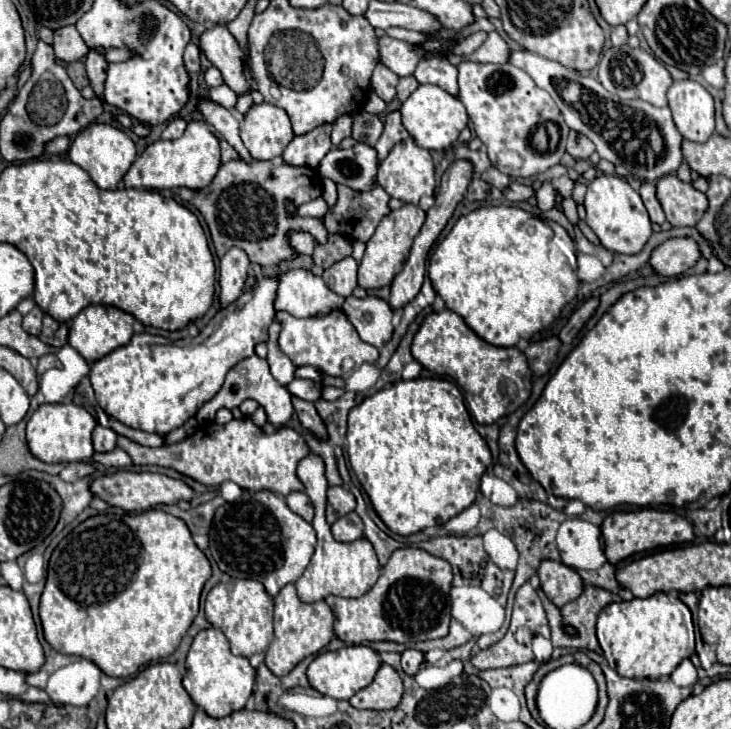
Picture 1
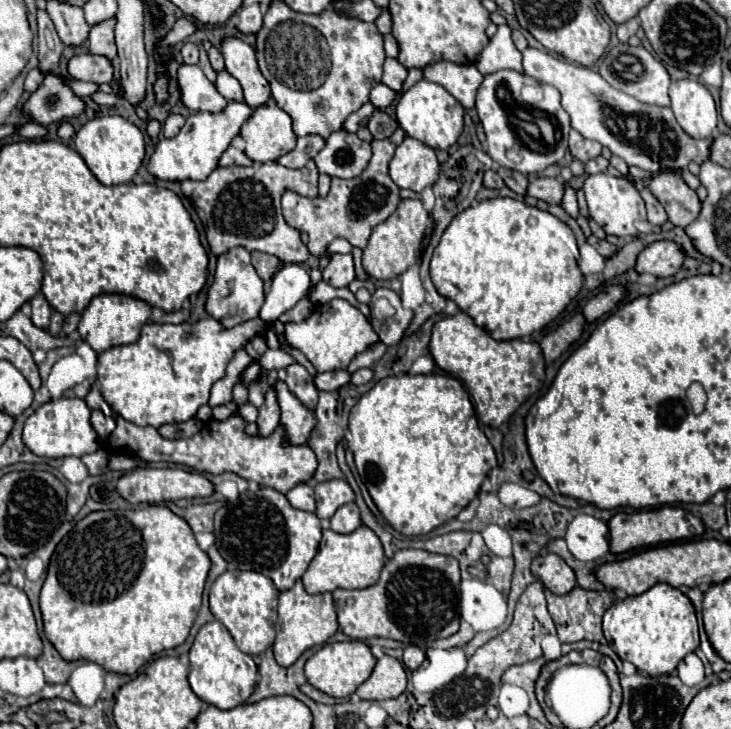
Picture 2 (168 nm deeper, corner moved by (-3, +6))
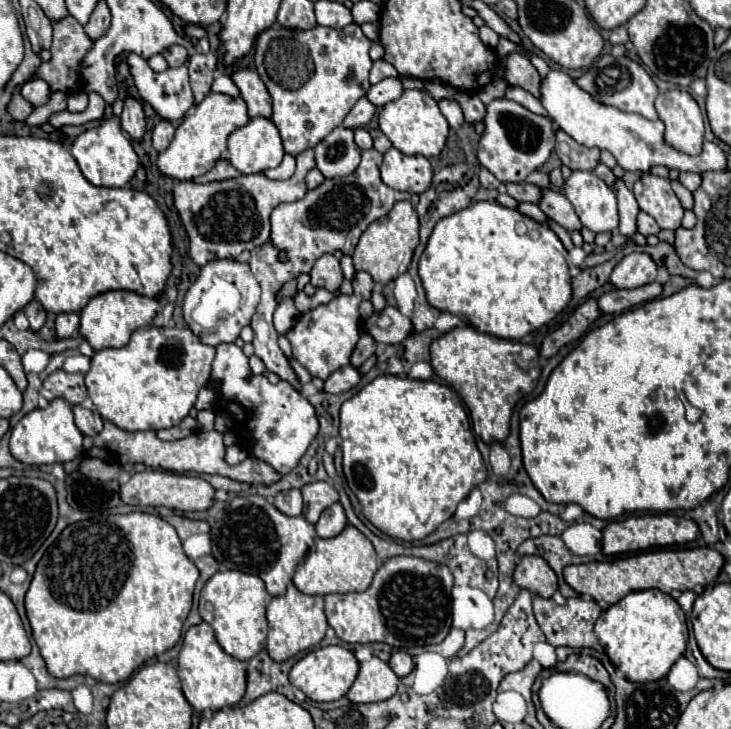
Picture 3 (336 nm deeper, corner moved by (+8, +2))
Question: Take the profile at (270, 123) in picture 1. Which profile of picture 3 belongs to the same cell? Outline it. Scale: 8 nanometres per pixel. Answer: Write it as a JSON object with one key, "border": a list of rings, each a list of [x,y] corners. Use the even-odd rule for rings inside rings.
{"border":[[[251,118],[245,126],[231,132],[229,162],[241,174],[255,174],[275,168],[283,160],[283,144],[277,126],[269,118]]]}

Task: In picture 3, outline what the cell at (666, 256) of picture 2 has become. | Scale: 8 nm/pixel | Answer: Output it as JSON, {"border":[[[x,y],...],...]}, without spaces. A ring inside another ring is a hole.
{"border":[[[645,252],[627,254],[613,270],[611,284],[615,288],[639,288],[657,278],[657,264]]]}

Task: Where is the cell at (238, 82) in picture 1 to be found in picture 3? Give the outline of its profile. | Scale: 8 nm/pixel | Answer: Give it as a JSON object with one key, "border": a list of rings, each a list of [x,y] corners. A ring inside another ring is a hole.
{"border":[[[239,68],[231,74],[231,80],[241,90],[241,98],[245,100],[249,108],[249,118],[257,118],[257,116],[269,118],[271,116],[271,96],[265,84],[261,82],[261,78],[257,76],[257,72],[249,68]]]}

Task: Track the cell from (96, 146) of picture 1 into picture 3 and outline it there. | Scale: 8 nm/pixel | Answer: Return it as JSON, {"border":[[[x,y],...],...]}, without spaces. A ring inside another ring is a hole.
{"border":[[[115,116],[111,120],[107,120],[107,122],[103,122],[101,126],[85,130],[77,138],[73,138],[71,154],[77,160],[83,176],[93,186],[121,188],[133,178],[133,174],[135,174],[135,170],[139,166],[139,160],[137,160],[137,154],[135,154],[135,150],[131,146],[131,140],[125,136],[125,132],[121,130],[119,118],[115,118]]]}

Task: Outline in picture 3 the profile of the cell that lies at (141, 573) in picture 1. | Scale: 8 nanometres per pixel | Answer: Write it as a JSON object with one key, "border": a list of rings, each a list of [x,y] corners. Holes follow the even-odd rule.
{"border":[[[129,512],[129,514],[117,514],[117,516],[99,516],[99,518],[81,520],[81,522],[71,524],[69,528],[65,528],[59,534],[59,538],[53,542],[53,546],[39,560],[33,580],[31,580],[31,586],[25,596],[25,608],[27,608],[27,618],[29,618],[29,624],[33,630],[33,638],[41,650],[43,660],[47,662],[49,674],[55,678],[67,678],[73,674],[87,674],[95,680],[111,682],[111,684],[127,680],[147,660],[163,654],[165,650],[173,648],[179,642],[183,622],[187,620],[187,614],[191,610],[191,598],[193,598],[193,588],[195,588],[197,578],[199,578],[197,566],[185,556],[177,532],[173,532],[173,526],[169,522],[165,522],[161,516],[147,514],[147,512]]]}

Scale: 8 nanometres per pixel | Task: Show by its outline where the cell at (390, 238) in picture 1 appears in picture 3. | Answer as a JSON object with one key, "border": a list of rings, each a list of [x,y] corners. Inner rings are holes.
{"border":[[[401,200],[397,202],[391,212],[381,218],[375,220],[361,236],[355,254],[353,254],[353,264],[355,270],[363,270],[367,272],[377,284],[389,284],[391,280],[395,280],[397,276],[401,276],[411,262],[413,250],[419,244],[419,222],[417,222],[417,212],[411,206],[409,200]]]}

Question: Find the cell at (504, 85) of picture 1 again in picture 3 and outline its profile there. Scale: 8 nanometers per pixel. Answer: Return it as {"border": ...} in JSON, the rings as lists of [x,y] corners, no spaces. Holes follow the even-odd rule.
{"border":[[[505,96],[495,98],[485,106],[483,124],[485,130],[477,146],[477,158],[481,166],[485,166],[501,182],[523,182],[533,170],[541,168],[553,152],[553,122],[547,116],[533,114],[519,102],[513,102]]]}

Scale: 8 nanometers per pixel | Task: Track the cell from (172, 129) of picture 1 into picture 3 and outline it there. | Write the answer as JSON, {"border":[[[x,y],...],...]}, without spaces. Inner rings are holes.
{"border":[[[161,120],[161,122],[153,128],[153,148],[155,148],[157,152],[163,152],[163,150],[169,146],[169,142],[171,142],[173,132],[175,132],[173,124],[171,124],[169,120]]]}

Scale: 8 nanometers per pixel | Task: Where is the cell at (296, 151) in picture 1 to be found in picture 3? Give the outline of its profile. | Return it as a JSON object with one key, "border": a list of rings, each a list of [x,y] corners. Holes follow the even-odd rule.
{"border":[[[285,154],[283,162],[281,162],[277,168],[267,170],[265,174],[267,174],[269,178],[273,178],[273,180],[287,180],[287,178],[293,176],[293,172],[295,172],[295,158],[289,156],[289,154]]]}

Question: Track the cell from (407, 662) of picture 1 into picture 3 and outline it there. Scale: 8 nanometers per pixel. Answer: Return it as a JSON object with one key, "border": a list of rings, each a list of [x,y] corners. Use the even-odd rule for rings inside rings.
{"border":[[[393,652],[391,660],[389,660],[389,666],[393,668],[393,672],[399,678],[403,678],[413,670],[413,658],[407,652]]]}

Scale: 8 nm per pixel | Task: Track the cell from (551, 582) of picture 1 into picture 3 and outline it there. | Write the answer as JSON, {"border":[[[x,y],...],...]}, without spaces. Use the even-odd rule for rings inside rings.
{"border":[[[523,556],[515,568],[513,580],[517,586],[541,598],[551,598],[557,592],[557,576],[541,556]]]}

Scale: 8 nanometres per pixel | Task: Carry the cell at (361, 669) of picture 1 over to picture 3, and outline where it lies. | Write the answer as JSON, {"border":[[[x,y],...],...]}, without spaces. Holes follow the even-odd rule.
{"border":[[[325,646],[301,658],[291,668],[289,680],[293,686],[299,686],[307,694],[307,698],[315,702],[331,702],[347,694],[347,690],[353,686],[353,680],[357,678],[357,672],[359,672],[359,662],[351,650],[343,646]]]}

